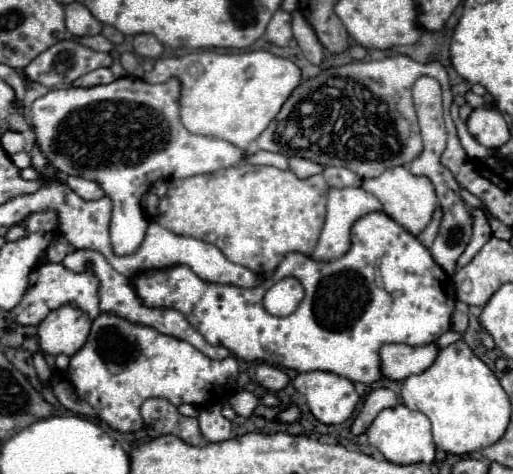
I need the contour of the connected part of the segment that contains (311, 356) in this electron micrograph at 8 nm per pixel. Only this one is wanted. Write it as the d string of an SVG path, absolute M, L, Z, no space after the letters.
M372 212L356 220L352 226L352 246L338 260L316 262L300 252L288 254L286 260L298 260L304 300L296 312L282 318L268 314L262 306L262 296L266 294L268 284L264 284L264 288L262 284L256 288L212 284L198 278L188 266L140 272L132 278L132 284L146 308L176 308L178 312L184 312L184 316L192 320L192 326L212 346L224 346L240 360L268 362L296 372L322 370L362 384L372 384L382 378L378 362L378 350L382 344L400 342L408 346L426 346L450 330L450 318L456 304L456 296L450 294L450 276L434 262L426 246L422 246L410 232L400 228L400 224L384 212Z

